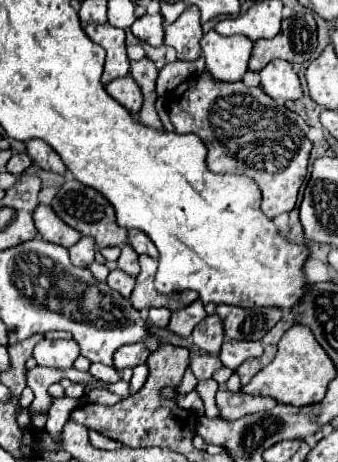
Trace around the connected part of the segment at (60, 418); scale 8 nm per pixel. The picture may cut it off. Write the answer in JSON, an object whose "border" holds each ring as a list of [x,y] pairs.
{"border":[[[56,398],[56,400],[54,400],[54,404],[52,404],[50,412],[48,412],[48,420],[46,420],[46,428],[44,428],[44,430],[46,430],[56,442],[60,442],[60,438],[62,438],[62,428],[64,428],[64,424],[66,424],[68,418],[70,418],[72,408],[76,408],[78,404],[80,404],[78,398]]]}

